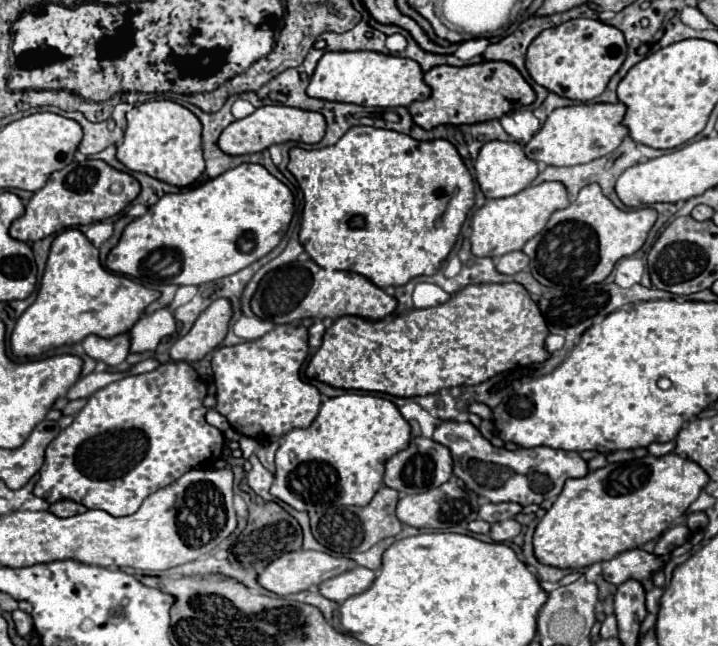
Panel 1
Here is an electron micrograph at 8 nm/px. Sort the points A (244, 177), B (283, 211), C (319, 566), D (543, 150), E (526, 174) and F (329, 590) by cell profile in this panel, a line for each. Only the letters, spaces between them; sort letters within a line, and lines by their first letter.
A B
C
D
E
F

